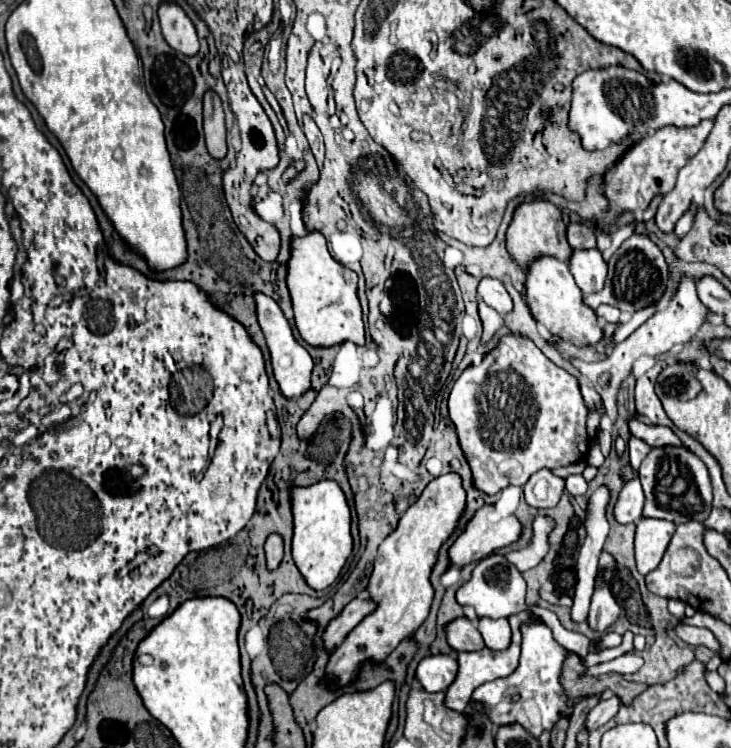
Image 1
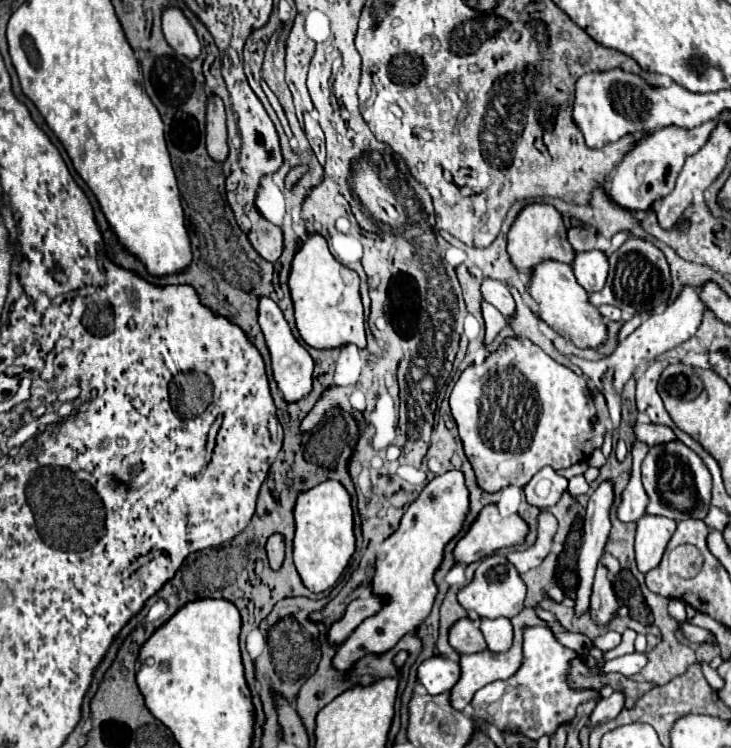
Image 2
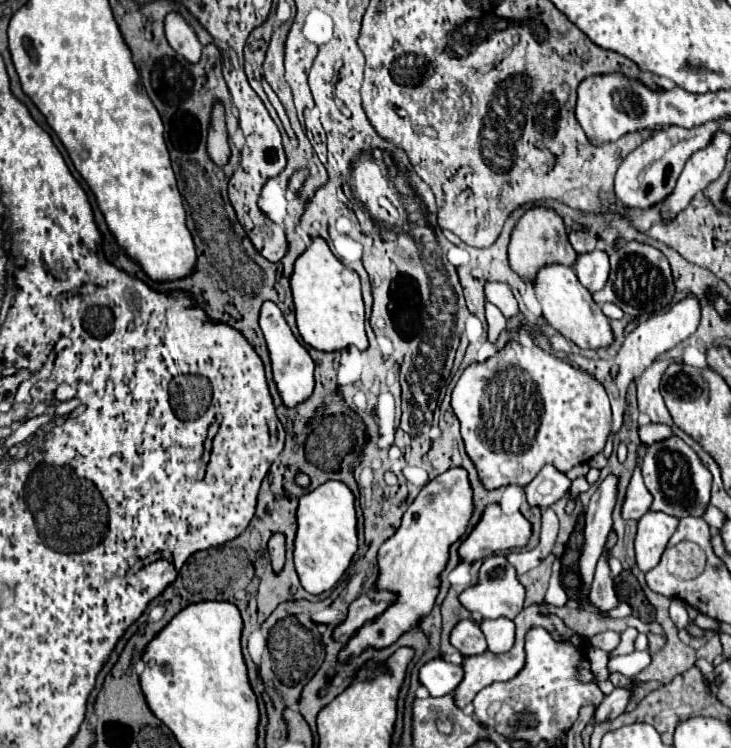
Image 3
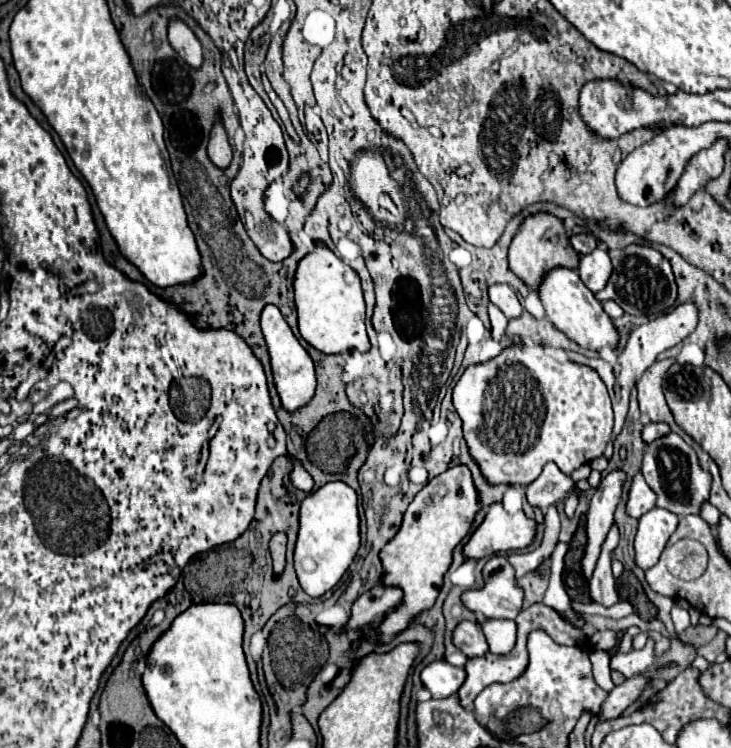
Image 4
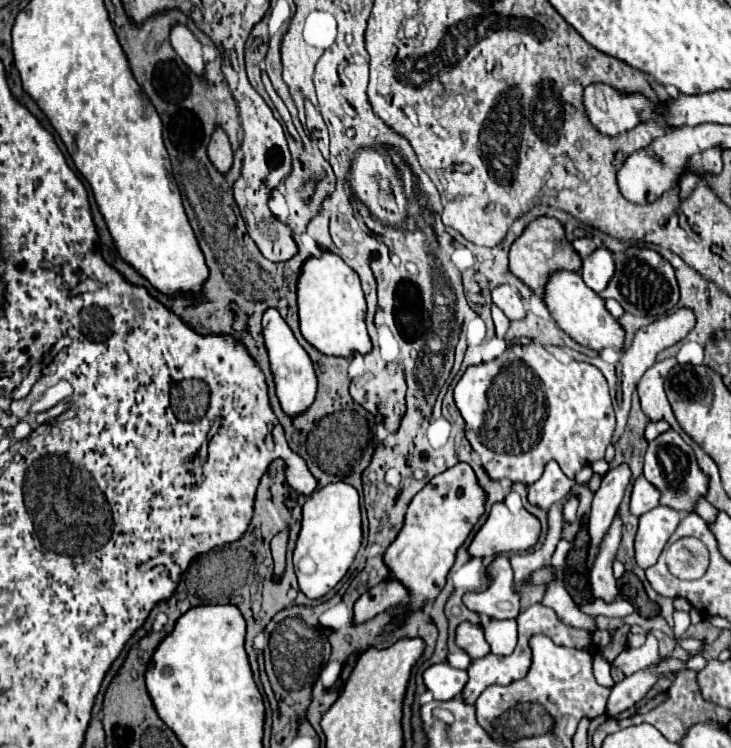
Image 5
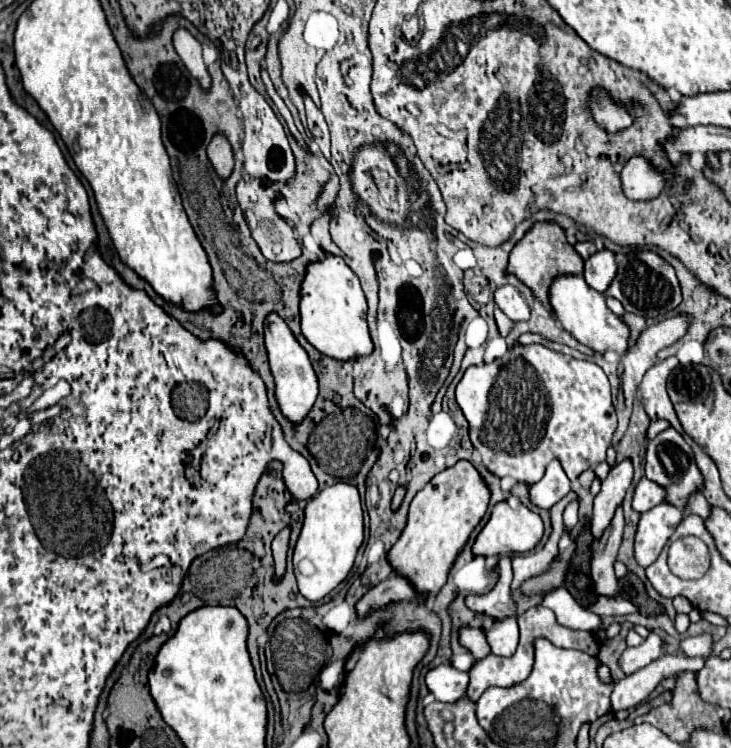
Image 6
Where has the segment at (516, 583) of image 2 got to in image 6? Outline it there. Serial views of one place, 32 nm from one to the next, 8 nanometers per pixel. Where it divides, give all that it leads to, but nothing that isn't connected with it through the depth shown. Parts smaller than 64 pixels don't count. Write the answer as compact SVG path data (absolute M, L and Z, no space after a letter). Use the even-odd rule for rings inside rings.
M502 556L500 558L500 580L498 586L492 588L488 594L482 596L468 596L466 598L466 606L474 612L492 616L492 618L506 618L506 616L514 616L516 606L512 604L512 596L510 596L510 584L512 584L512 564L510 564L510 556Z

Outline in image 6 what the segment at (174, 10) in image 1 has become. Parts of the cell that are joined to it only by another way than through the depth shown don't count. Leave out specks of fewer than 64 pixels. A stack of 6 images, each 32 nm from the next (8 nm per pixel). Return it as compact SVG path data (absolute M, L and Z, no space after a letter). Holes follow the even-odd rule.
M180 28L174 34L174 48L178 52L178 56L182 58L184 66L188 68L188 72L198 80L198 84L208 92L212 88L212 78L208 74L208 68L202 60L202 44L184 28Z

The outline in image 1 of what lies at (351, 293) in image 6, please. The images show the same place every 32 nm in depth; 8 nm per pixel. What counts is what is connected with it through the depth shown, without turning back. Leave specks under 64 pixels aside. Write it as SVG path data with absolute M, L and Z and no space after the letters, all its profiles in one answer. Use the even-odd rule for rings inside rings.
M306 232L304 236L294 236L292 238L292 258L288 262L288 288L294 304L294 318L296 318L296 328L304 342L316 348L330 348L338 346L342 342L354 342L358 346L364 346L364 322L362 322L362 306L358 300L358 276L354 270L342 266L336 262L328 248L326 248L326 238L320 232Z

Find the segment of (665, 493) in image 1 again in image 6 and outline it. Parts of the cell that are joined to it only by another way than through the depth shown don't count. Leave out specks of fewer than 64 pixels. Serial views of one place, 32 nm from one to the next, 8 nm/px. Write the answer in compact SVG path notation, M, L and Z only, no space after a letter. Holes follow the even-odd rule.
M672 426L660 432L656 438L650 440L648 452L646 452L646 478L658 482L660 486L666 488L666 502L684 508L686 498L694 490L702 490L702 474L696 468L696 460L692 454L692 448L686 444L680 432L676 432Z

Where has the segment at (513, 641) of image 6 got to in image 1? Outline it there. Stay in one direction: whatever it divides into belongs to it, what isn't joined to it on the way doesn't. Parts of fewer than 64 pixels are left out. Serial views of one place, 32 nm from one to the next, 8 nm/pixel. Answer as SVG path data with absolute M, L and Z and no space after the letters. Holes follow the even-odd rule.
M480 618L478 630L484 636L486 646L492 650L504 650L504 648L508 648L508 644L512 640L512 630L510 630L510 624L506 618L496 618L496 620Z

